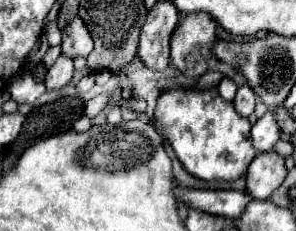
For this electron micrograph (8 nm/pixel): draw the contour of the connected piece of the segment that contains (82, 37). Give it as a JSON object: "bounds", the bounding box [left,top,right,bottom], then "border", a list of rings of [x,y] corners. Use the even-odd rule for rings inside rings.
{"bounds":[62,17,94,59],"border":[[[74,17],[66,29],[62,31],[62,53],[70,59],[78,57],[78,55],[84,55],[88,57],[90,51],[94,49],[94,43],[92,43],[92,37],[90,37],[90,31],[88,27],[84,25],[82,19]]]}

